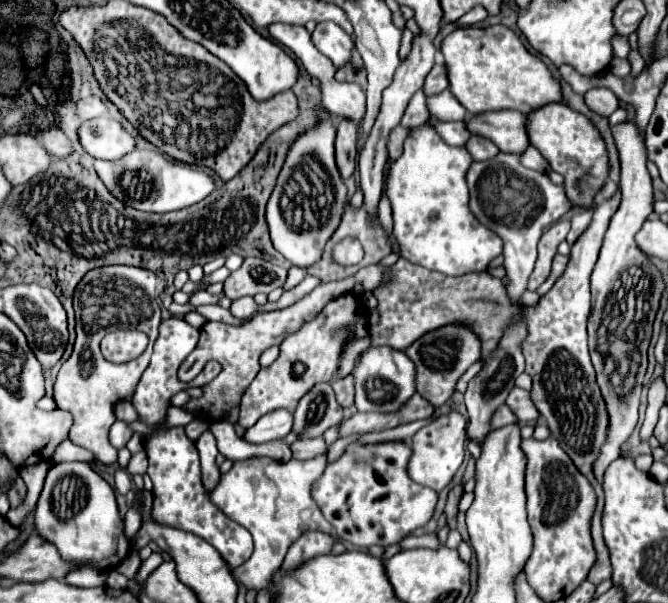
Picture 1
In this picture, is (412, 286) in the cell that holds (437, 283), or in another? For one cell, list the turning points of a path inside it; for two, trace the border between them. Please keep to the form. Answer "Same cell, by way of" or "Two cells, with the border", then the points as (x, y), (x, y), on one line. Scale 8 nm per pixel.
Same cell, by way of (425, 285)

